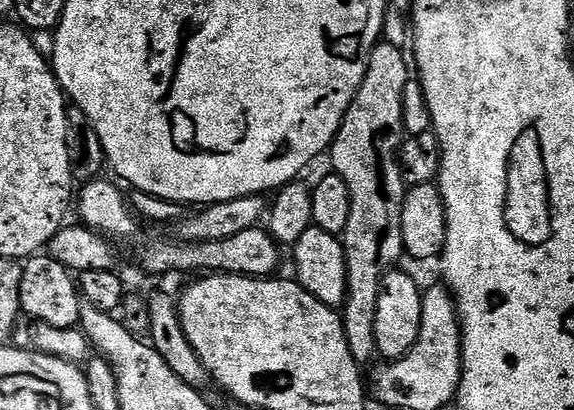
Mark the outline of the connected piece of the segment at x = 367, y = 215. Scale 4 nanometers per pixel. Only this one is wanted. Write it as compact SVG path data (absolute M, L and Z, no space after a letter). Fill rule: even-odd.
M379 43L368 59L364 83L360 83L350 109L344 115L334 143L328 150L328 158L334 164L333 172L341 179L350 192L350 214L346 230L340 234L342 246L346 249L346 304L341 306L344 335L347 336L351 355L358 363L373 362L376 357L376 303L380 295L382 278L395 268L398 260L403 260L402 228L400 215L408 188L400 164L399 149L404 140L402 127L402 100L404 87L412 80L412 69L408 57L394 45Z

